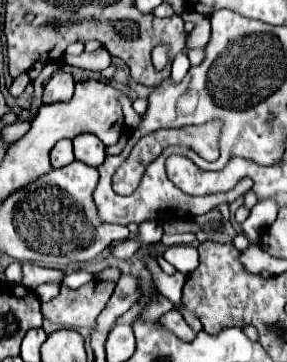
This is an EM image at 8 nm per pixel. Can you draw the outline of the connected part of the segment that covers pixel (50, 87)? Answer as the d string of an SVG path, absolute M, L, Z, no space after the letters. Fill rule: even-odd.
M65 71L55 73L55 75L47 81L47 85L45 85L43 103L69 101L69 99L73 97L73 87L75 87L75 81L73 81L73 75L71 75L71 73L65 73Z

